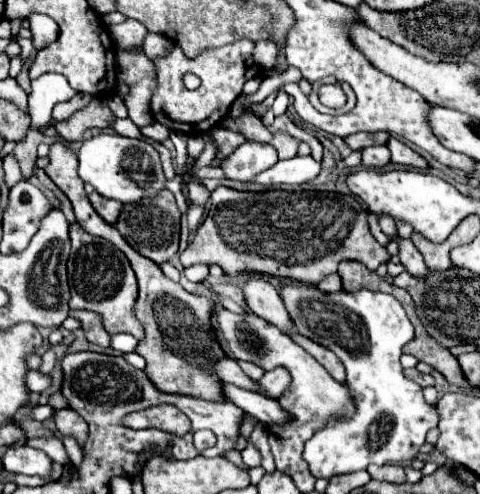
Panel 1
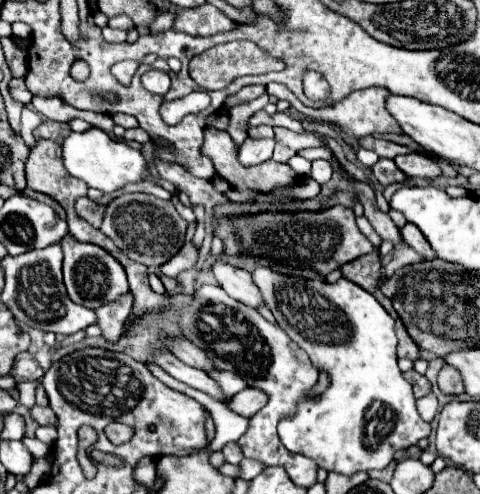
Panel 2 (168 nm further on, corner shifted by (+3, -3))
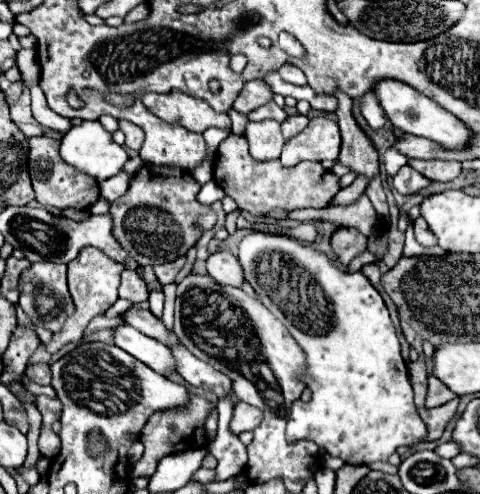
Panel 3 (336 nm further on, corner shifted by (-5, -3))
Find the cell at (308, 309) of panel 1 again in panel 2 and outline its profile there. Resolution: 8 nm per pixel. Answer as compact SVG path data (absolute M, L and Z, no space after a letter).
M256 268L252 278L256 280L256 286L260 288L278 326L310 356L318 370L326 370L330 374L332 382L330 388L314 402L302 402L292 418L284 418L280 422L278 436L290 452L312 458L318 468L324 468L326 472L340 472L348 476L360 470L382 470L394 460L398 450L418 444L418 440L430 436L430 424L418 416L412 386L404 380L398 368L398 338L394 332L394 318L370 292L346 278L340 278L336 284L326 284L320 278L298 280L282 276L270 268Z

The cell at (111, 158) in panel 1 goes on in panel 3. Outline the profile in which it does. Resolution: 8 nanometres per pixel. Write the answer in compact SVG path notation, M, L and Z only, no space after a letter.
M84 120L80 126L72 126L62 138L60 156L68 164L72 164L78 170L82 170L82 172L90 174L92 178L96 178L98 182L106 180L106 178L112 178L118 172L122 172L122 166L128 160L126 150L112 140L112 134L108 130L104 130L104 126L98 120Z

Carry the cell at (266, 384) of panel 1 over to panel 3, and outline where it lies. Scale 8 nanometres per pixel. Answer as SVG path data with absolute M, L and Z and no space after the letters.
M238 402L234 406L234 416L230 420L230 432L238 436L240 432L254 430L260 422L262 422L262 412L258 412L254 406Z

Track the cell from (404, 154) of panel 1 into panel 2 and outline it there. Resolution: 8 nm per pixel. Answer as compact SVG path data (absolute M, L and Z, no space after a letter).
M410 152L410 154L404 154L404 156L396 156L394 164L406 176L420 176L420 178L436 178L436 176L440 176L438 164L434 160L422 156L422 154L416 154L416 152Z

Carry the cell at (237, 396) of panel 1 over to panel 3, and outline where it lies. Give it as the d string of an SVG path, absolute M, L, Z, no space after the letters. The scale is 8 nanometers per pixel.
M128 324L116 326L112 338L118 348L132 354L134 358L144 362L158 374L166 376L168 372L174 372L174 356L166 344L160 344L158 340L144 336L142 332L138 332L136 328Z

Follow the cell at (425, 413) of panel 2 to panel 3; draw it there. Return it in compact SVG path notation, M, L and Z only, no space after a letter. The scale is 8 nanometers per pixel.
M460 396L438 406L438 408L418 408L418 414L420 418L424 420L426 428L428 428L428 434L426 434L426 442L434 442L442 436L444 428L448 426L448 422L454 418L456 410L458 410L458 404L460 404Z

